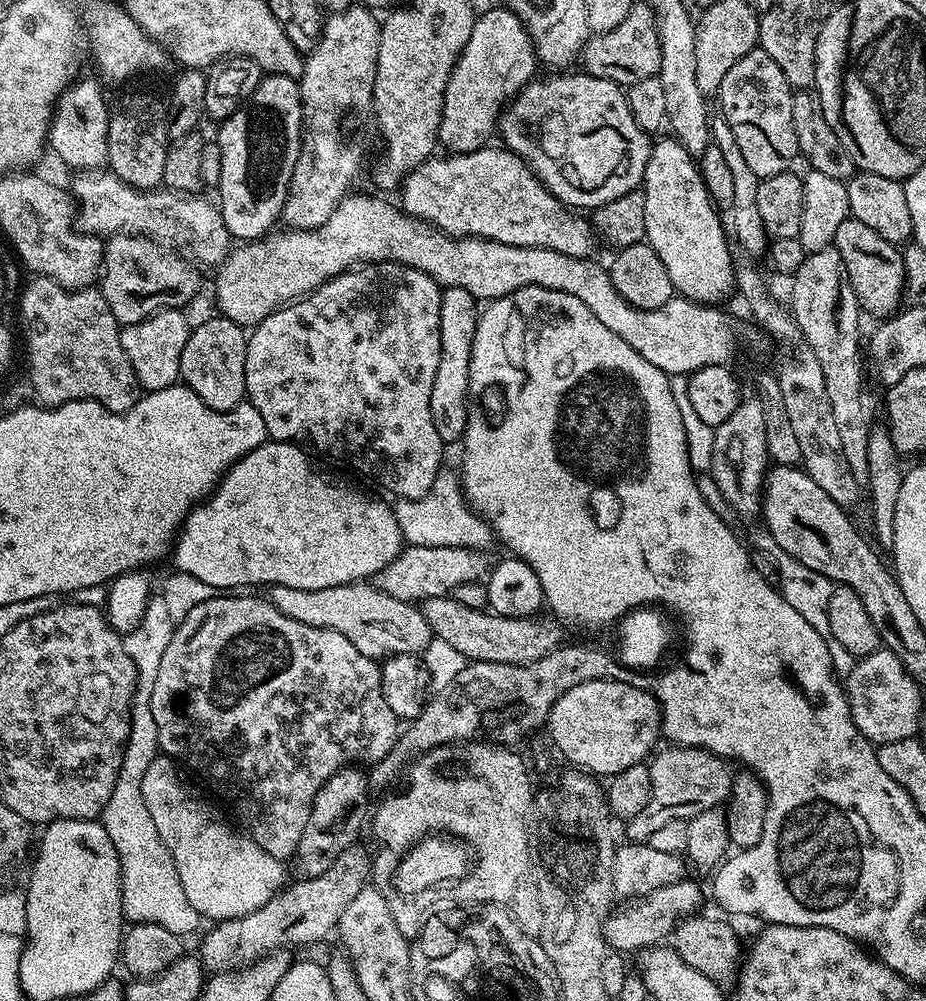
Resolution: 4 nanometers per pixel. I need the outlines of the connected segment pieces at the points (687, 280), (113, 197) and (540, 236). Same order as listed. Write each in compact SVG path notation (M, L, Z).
M667 138L668 140L655 141L652 144L652 152L648 156L646 162L646 170L644 171L644 178L642 181L642 191L646 198L646 243L649 244L652 249L658 254L658 258L662 258L662 266L666 266L666 274L670 274L670 282L673 289L679 295L683 296L686 300L691 300L697 304L706 304L709 306L719 305L719 300L724 300L728 295L734 292L736 288L736 269L734 267L734 261L732 262L732 254L728 250L728 242L724 238L724 232L726 236L726 228L720 225L720 218L718 215L718 209L713 201L711 192L706 190L704 185L703 171L698 167L697 161L690 155L687 150L682 147L681 144L675 138Z
M108 170L82 172L75 178L70 192L78 205L79 227L89 234L146 236L161 246L181 248L176 250L201 269L215 269L230 251L230 237L219 207L203 200L203 195L132 188Z
M485 146L477 152L440 154L418 165L406 177L398 192L404 211L415 220L424 220L453 238L477 236L479 240L493 240L510 246L538 246L571 256L591 257L598 245L598 237L591 223L554 198L548 187L528 169L525 160L503 146L492 147Z

